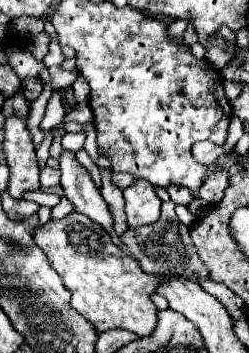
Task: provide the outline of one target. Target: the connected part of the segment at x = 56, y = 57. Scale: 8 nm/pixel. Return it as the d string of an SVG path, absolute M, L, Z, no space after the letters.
M47 21L44 25L44 31L50 35L49 51L43 59L43 63L47 68L60 65L64 60L62 49L58 41L57 33L54 26L50 21Z

